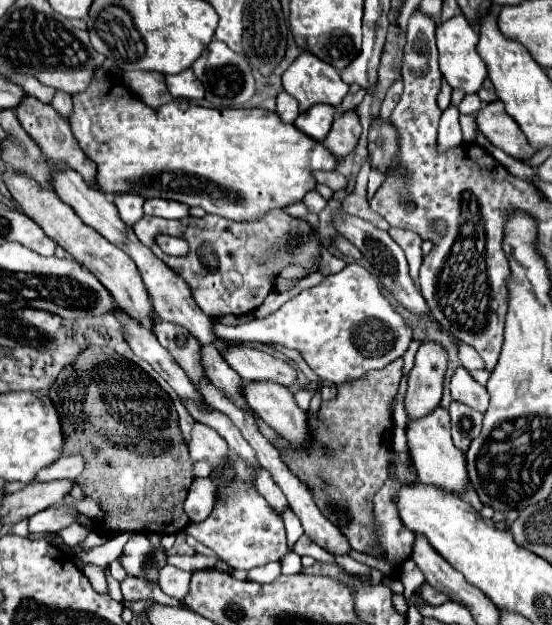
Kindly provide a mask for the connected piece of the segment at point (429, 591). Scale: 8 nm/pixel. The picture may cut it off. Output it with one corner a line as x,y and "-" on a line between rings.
424,585
422,597
424,597
428,603
432,603
432,605
440,605
440,603
446,603
446,601
448,601
448,597
444,597
444,593
432,589
430,585

